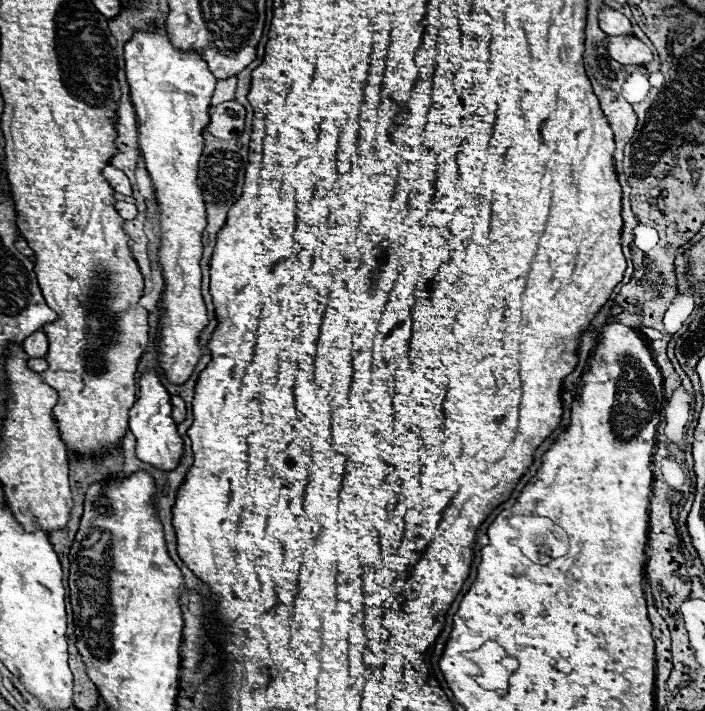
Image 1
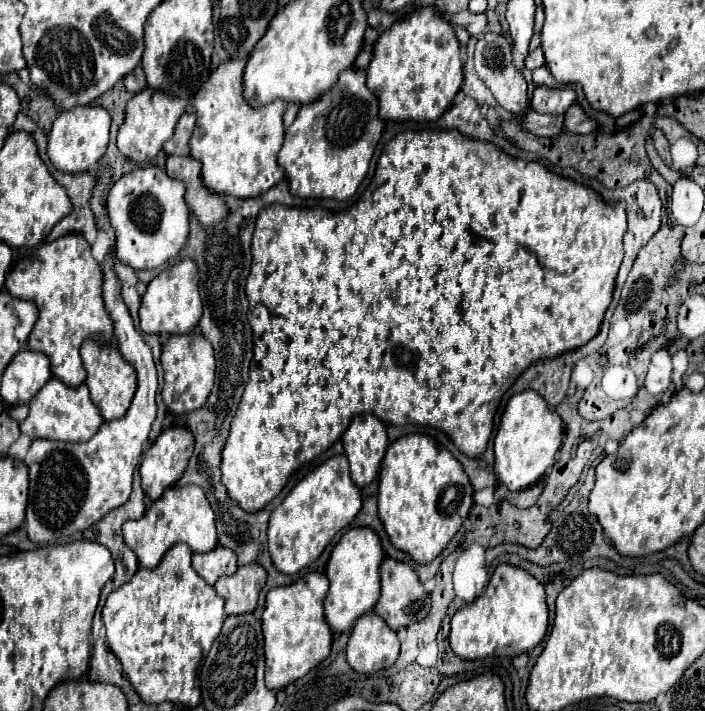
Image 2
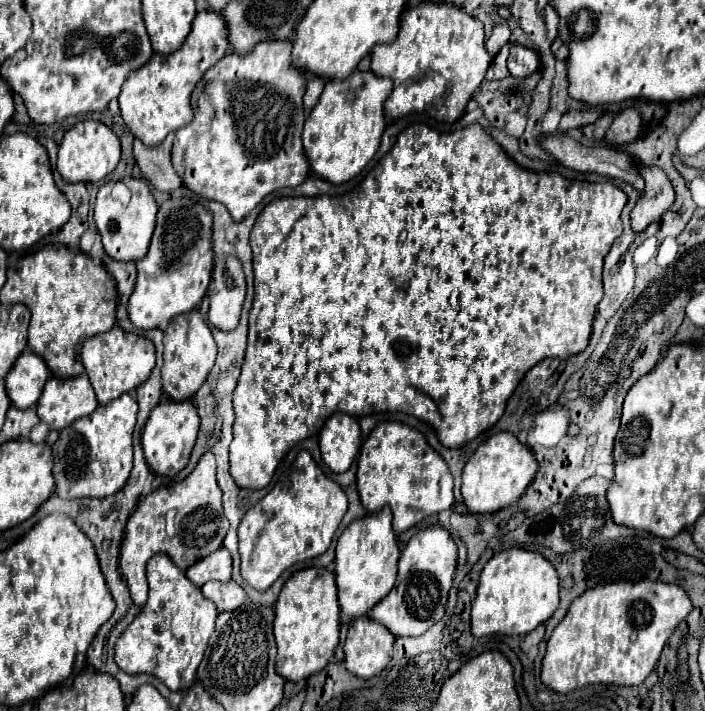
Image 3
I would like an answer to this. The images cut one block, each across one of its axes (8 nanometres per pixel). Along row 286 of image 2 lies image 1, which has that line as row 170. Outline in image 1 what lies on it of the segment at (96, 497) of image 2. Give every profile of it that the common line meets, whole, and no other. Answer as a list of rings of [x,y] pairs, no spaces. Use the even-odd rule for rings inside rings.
[[[106,166],[104,168],[104,178],[110,182],[110,186],[126,196],[132,196],[132,188],[130,188],[130,180],[124,176],[122,170],[114,168],[114,166]]]

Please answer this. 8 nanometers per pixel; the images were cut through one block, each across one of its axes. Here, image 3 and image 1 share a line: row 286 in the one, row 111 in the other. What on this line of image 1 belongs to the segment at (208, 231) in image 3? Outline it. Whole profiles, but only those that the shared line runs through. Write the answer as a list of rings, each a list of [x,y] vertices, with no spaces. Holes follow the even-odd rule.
[[[156,26],[150,32],[136,32],[124,46],[124,60],[130,100],[138,124],[138,146],[160,210],[158,268],[164,278],[164,292],[158,364],[168,382],[184,384],[202,356],[198,340],[208,326],[206,304],[200,294],[200,236],[206,226],[206,208],[196,174],[198,158],[204,150],[202,130],[210,122],[208,108],[216,78],[200,54],[176,50],[170,44],[164,26]]]

